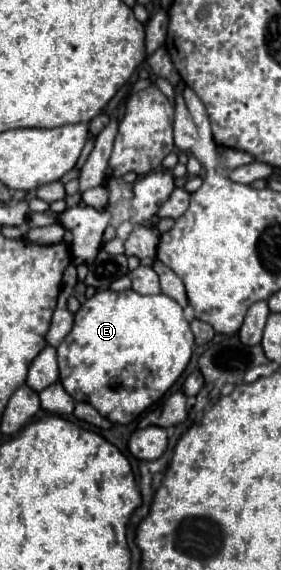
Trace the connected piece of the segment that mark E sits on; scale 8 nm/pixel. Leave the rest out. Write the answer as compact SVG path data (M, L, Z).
M103 290L103 292L97 292L93 298L89 298L81 308L79 312L75 314L75 322L73 322L73 330L65 336L65 340L59 344L57 348L57 356L59 356L59 372L61 372L61 384L65 386L65 390L73 396L75 402L87 402L91 404L103 418L109 418L111 422L115 424L129 424L140 417L143 412L148 410L153 404L156 404L167 392L175 380L183 374L183 370L187 368L189 360L191 360L191 354L193 354L193 332L189 328L189 322L185 320L183 316L183 308L169 296L165 294L155 294L155 296L143 296L143 294L137 294L135 290L123 290L123 292L113 292L113 290Z

